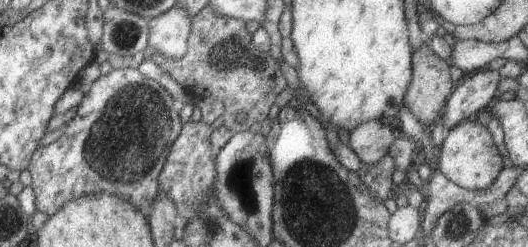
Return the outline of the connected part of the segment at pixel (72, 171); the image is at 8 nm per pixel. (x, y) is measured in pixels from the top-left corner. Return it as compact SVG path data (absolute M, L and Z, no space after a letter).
M117 68L103 75L88 87L75 116L64 133L51 144L40 146L33 155L28 171L37 195L37 209L50 218L67 203L90 194L110 194L126 200L138 213L149 219L151 206L160 191L158 177L165 167L172 144L184 125L179 118L179 108L170 92L150 78L145 78L136 68Z

